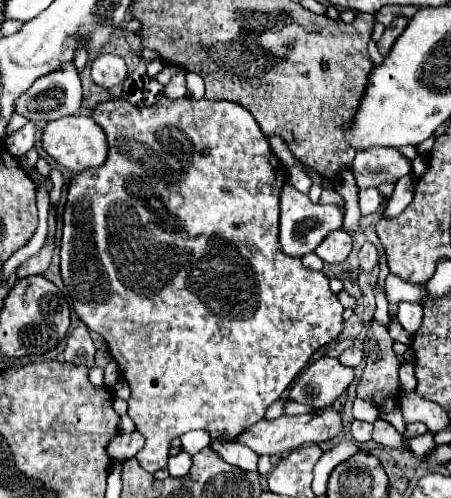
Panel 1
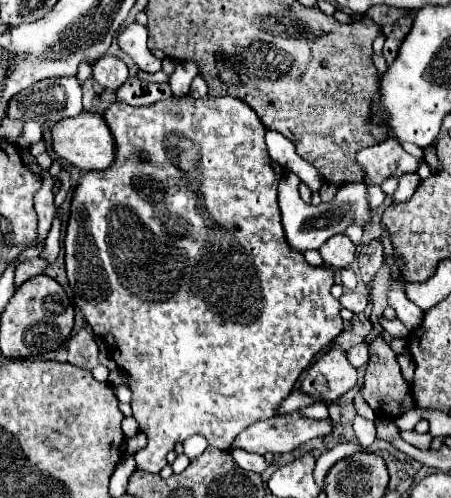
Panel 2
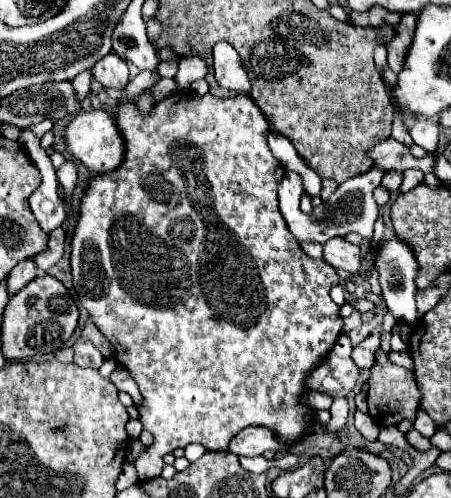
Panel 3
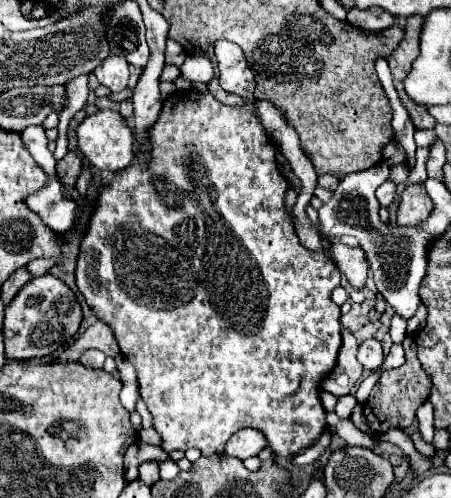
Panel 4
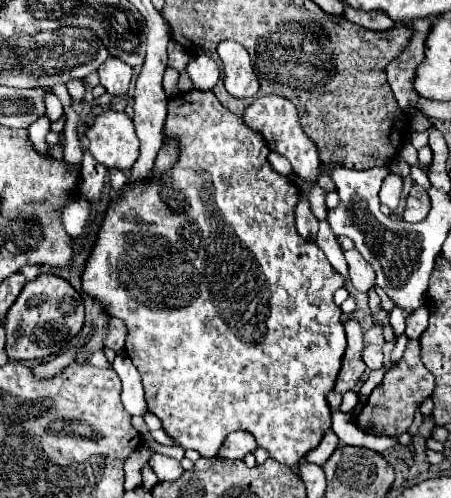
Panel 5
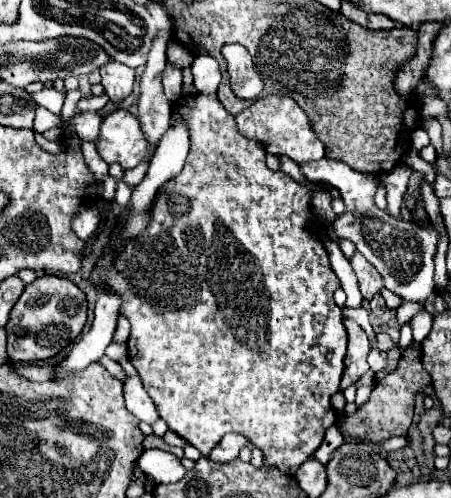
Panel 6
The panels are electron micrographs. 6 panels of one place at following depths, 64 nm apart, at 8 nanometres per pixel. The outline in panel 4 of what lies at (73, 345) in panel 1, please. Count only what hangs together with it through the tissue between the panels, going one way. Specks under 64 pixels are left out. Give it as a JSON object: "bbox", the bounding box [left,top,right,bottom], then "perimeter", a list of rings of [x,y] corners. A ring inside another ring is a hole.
{"bbox":[80,350,106,368],"perimeter":[[[86,350],[80,358],[80,362],[84,362],[86,366],[92,366],[92,368],[102,368],[104,360],[106,360],[106,354],[100,350]]]}

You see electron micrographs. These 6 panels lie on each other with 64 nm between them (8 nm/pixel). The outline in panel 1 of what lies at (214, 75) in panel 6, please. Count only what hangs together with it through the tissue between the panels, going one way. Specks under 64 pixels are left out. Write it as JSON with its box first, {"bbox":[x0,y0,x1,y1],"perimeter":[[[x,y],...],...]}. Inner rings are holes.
{"bbox":[166,68,186,98],"perimeter":[[[178,68],[178,72],[172,76],[172,80],[166,86],[166,96],[168,98],[180,98],[186,94],[186,70]]]}

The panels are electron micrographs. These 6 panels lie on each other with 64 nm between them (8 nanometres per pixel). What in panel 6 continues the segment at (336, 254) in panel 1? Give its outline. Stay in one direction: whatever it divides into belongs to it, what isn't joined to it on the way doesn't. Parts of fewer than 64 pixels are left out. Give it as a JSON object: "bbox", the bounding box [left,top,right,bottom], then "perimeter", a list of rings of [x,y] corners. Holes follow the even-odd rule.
{"bbox":[350,252,384,300],"perimeter":[[[356,252],[352,258],[350,258],[350,264],[356,272],[356,278],[358,278],[358,284],[360,284],[360,292],[366,300],[372,300],[376,294],[380,294],[380,290],[384,288],[384,280],[382,276],[378,274],[376,268],[372,268],[372,264],[360,254]]]}

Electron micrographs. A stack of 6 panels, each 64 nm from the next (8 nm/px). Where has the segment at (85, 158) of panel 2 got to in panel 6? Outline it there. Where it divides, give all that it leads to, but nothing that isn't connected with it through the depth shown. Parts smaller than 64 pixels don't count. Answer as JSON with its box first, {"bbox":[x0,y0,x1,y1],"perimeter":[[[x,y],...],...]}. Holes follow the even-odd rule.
{"bbox":[96,108,152,170],"perimeter":[[[122,108],[104,116],[96,148],[108,164],[118,162],[124,170],[152,158],[150,142],[144,136],[138,118]]]}

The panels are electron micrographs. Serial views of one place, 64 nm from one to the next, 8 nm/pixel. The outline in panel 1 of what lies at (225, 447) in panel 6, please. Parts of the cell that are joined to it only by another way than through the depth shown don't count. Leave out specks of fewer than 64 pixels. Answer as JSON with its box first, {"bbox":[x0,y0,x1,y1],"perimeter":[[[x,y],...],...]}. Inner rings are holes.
{"bbox":[236,408,342,456],"perimeter":[[[322,408],[316,414],[308,416],[280,416],[276,420],[260,420],[254,426],[250,426],[246,432],[242,432],[236,442],[248,446],[254,450],[258,456],[262,454],[290,454],[292,450],[304,446],[306,442],[324,442],[334,438],[342,430],[340,424],[340,412],[334,408]]]}

